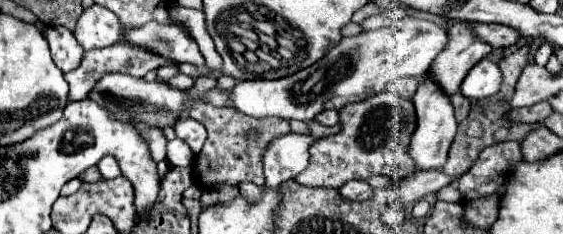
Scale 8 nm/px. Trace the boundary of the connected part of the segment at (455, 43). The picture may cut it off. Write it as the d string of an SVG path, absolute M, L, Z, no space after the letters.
M464 24L452 26L448 34L450 46L446 46L442 54L438 54L428 72L430 78L444 90L444 94L452 96L460 92L462 78L468 74L468 70L484 56L488 56L492 48L490 44L478 40Z

